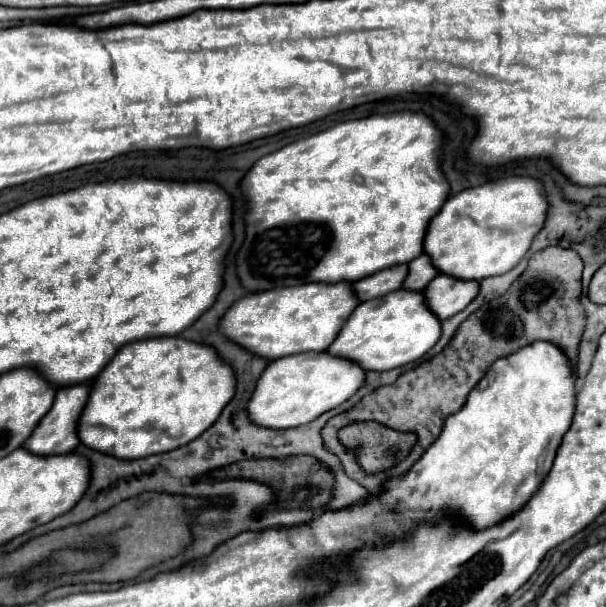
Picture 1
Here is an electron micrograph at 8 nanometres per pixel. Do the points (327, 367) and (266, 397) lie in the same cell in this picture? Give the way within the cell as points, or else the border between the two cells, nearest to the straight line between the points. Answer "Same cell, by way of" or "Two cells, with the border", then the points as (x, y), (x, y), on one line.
Same cell, by way of (300, 384), (278, 390)

